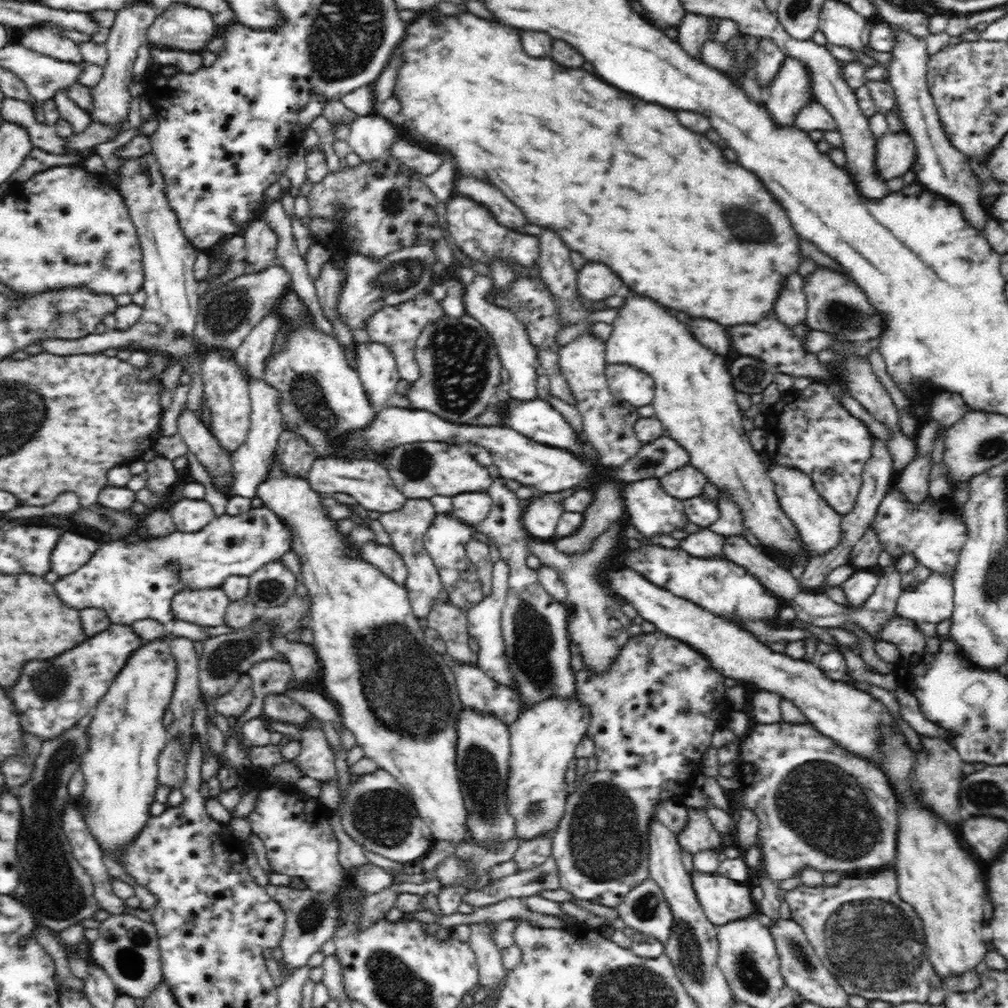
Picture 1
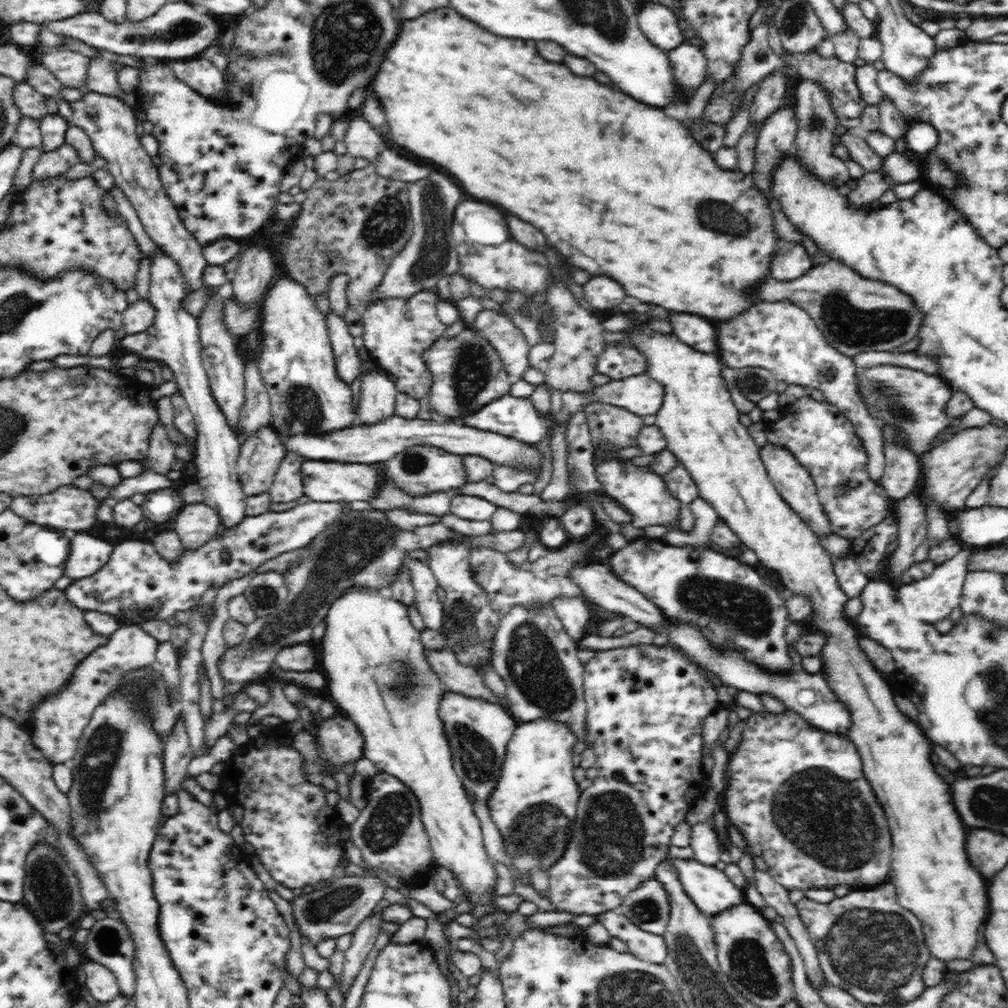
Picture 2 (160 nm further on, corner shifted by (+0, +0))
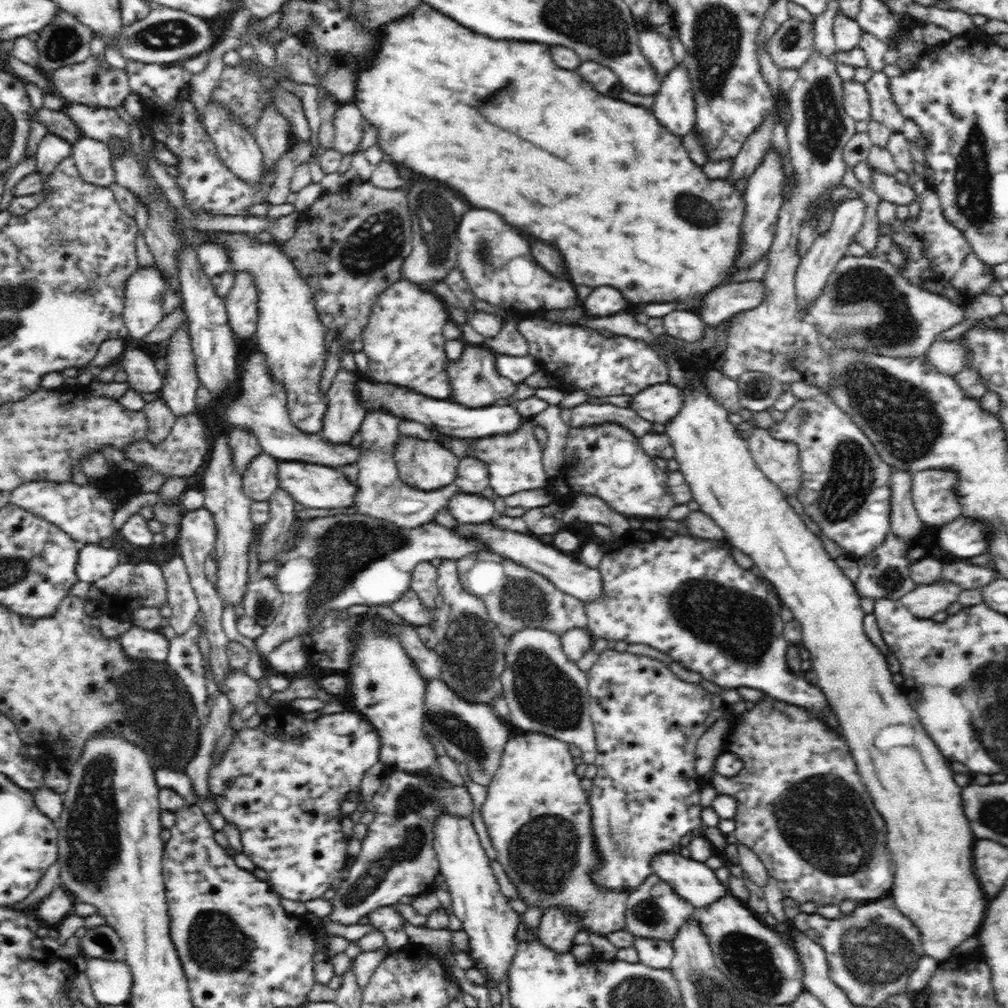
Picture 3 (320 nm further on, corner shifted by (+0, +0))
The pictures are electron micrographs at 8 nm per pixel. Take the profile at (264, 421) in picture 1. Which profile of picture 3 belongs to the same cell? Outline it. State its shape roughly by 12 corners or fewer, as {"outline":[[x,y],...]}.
{"outline":[[262,452],[243,474],[243,493],[269,501],[278,489],[276,464]]}

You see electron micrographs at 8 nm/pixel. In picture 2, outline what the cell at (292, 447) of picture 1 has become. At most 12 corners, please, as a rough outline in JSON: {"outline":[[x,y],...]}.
{"outline":[[287,452],[267,491],[271,503],[304,499],[300,466]]}

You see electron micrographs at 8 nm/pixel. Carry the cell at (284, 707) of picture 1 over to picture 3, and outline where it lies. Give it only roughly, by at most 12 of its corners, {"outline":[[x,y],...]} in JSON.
{"outline":[[232,670],[218,684],[236,714],[235,731],[244,728],[238,712],[254,702],[258,683]]}

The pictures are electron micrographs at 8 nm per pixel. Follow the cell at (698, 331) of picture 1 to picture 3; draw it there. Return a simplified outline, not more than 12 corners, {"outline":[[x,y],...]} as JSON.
{"outline":[[670,312],[666,334],[696,343],[706,324],[690,312]]}

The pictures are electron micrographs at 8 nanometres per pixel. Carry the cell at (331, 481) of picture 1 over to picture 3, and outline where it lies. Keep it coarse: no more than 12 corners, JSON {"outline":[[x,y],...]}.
{"outline":[[276,464],[278,489],[306,509],[344,509],[359,495],[342,471]]}

